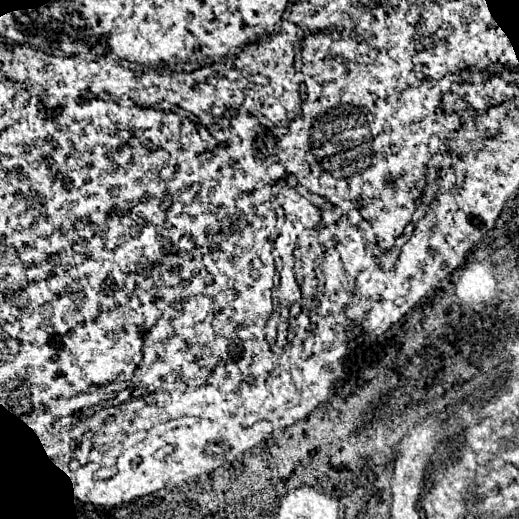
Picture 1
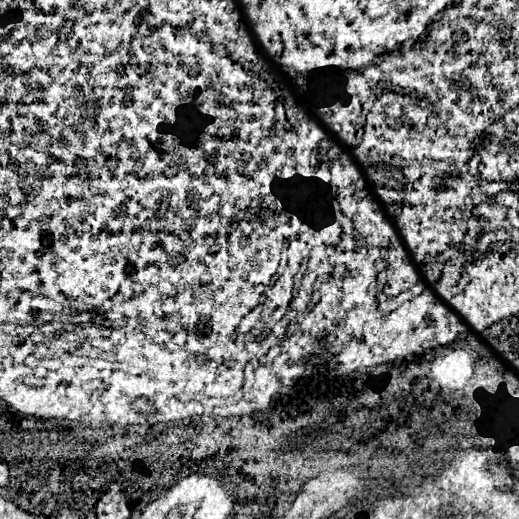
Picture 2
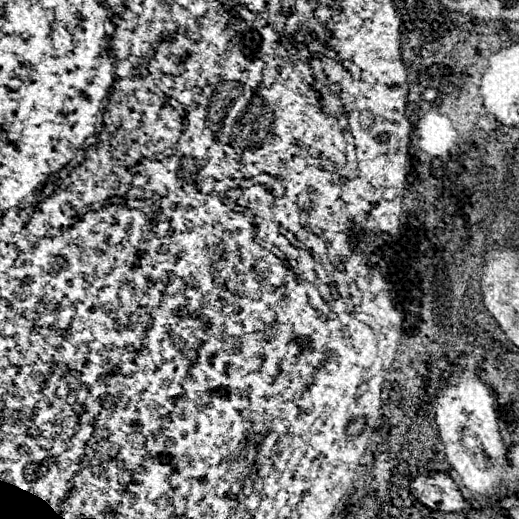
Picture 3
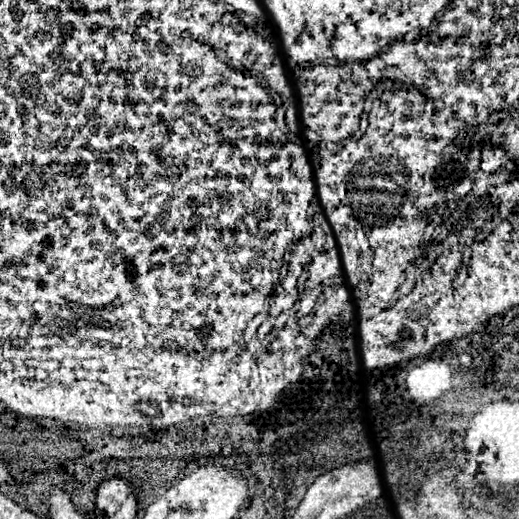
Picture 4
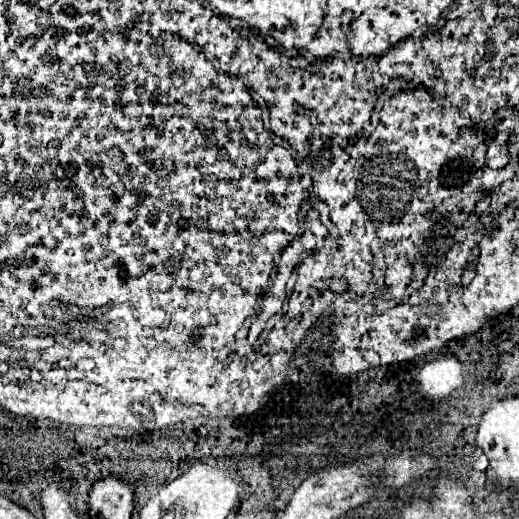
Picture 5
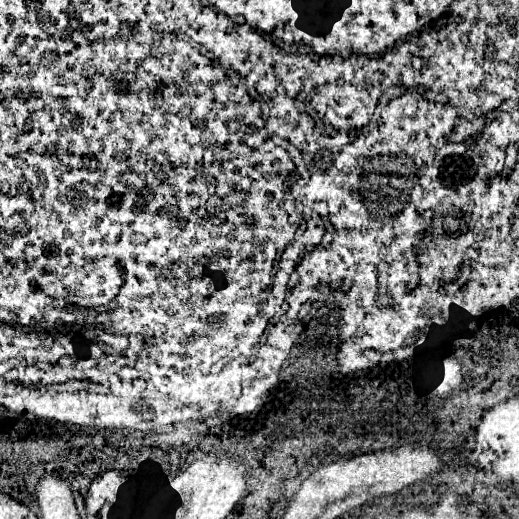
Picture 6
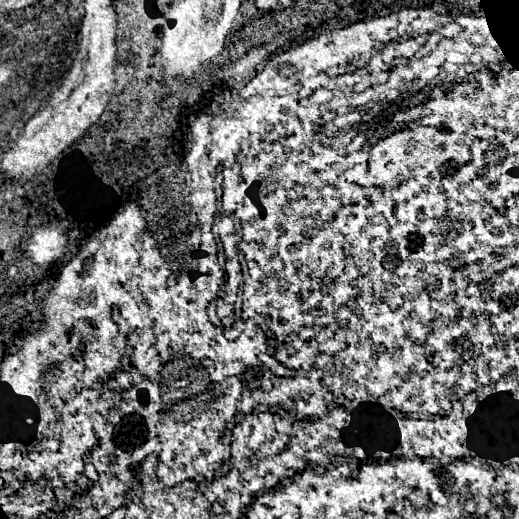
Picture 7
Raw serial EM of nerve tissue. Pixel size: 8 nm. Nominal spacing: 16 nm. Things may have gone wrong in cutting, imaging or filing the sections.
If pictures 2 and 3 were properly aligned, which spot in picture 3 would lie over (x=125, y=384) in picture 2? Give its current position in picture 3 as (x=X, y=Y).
(x=328, y=437)

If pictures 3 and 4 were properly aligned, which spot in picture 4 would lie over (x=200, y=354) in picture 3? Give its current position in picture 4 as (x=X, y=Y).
(x=160, y=236)

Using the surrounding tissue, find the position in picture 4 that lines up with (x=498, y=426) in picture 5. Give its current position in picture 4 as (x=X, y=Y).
(x=488, y=429)

